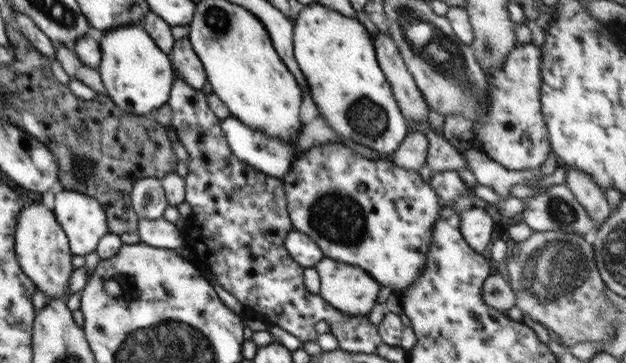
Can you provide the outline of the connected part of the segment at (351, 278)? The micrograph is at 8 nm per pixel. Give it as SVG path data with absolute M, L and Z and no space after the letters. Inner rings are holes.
M327 257L314 268L321 280L320 296L333 308L353 316L369 315L381 286L366 270Z

